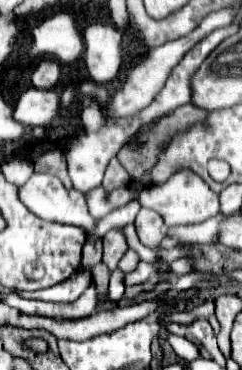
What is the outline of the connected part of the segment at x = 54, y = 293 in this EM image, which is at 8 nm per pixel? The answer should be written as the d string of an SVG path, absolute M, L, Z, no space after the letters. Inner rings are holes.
M78 271L74 273L74 277L68 277L66 281L50 287L50 289L42 289L42 291L16 291L22 297L32 297L32 299L44 299L44 301L54 301L54 303L68 303L74 301L76 297L82 295L82 291L90 285L92 275L88 275L86 271Z

